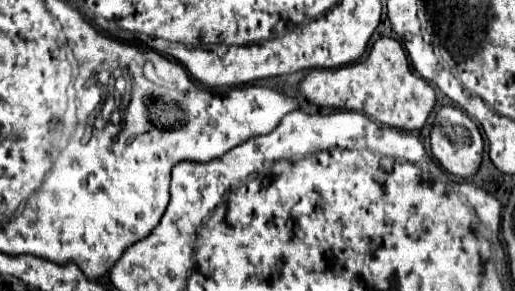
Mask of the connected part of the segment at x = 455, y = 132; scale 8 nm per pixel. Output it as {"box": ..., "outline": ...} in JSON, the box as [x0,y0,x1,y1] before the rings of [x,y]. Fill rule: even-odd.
{"box":[431,106,483,180],"outline":[[[443,106],[437,112],[433,128],[431,128],[431,152],[441,162],[441,166],[457,178],[463,178],[463,180],[473,178],[481,168],[481,160],[483,160],[481,150],[483,150],[481,134],[479,134],[479,128],[475,126],[475,122],[461,110]]]}

